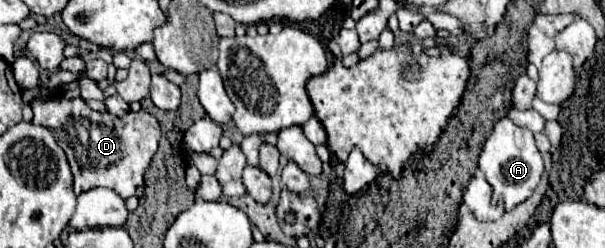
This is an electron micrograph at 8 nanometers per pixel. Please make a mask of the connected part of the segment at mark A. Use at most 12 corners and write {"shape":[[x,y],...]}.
{"shape":[[509,116],[493,126],[479,168],[505,210],[535,192],[543,158]]}

